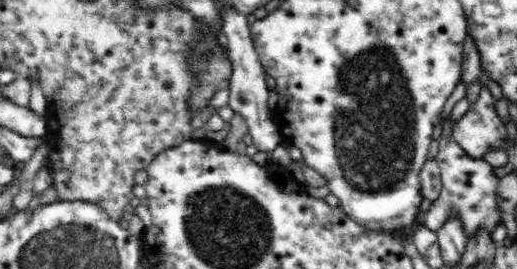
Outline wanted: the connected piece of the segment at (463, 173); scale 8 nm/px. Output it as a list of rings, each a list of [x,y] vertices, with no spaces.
[[[451,116],[444,120],[441,137],[439,141],[439,150],[436,161],[439,163],[442,175],[442,190],[438,198],[432,202],[429,212],[422,215],[420,221],[426,225],[429,230],[437,232],[450,216],[457,216],[463,221],[468,238],[473,238],[477,231],[483,227],[487,231],[493,231],[500,224],[501,211],[497,203],[497,186],[500,179],[494,174],[494,169],[483,158],[473,160],[466,152],[455,142],[452,136],[453,120]]]

